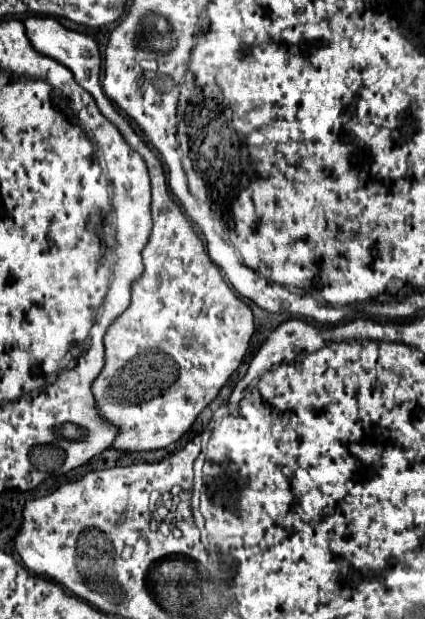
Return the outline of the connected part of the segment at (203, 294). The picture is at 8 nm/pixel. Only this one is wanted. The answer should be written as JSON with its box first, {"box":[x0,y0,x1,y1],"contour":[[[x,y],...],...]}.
{"box":[25,17,255,449],"contour":[[[27,17],[25,29],[39,53],[73,71],[77,83],[97,101],[99,111],[121,131],[149,167],[153,233],[143,249],[145,273],[133,285],[129,309],[105,335],[105,367],[93,385],[93,395],[101,413],[119,427],[119,435],[113,443],[117,449],[161,449],[189,431],[197,415],[217,397],[219,389],[241,365],[255,329],[253,313],[229,289],[191,221],[171,199],[161,161],[103,93],[99,83],[101,53],[97,41],[90,35],[63,27],[55,17]]]}

